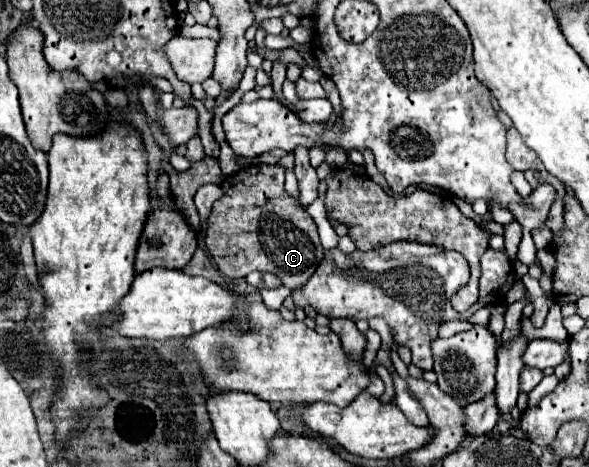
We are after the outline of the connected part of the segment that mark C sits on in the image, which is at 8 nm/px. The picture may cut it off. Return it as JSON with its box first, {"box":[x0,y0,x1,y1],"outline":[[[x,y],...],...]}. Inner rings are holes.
{"box":[206,166,324,290],"outline":[[[246,166],[224,178],[220,186],[224,194],[214,202],[206,224],[206,248],[218,270],[228,278],[244,278],[254,270],[272,272],[290,290],[308,282],[324,260],[324,248],[310,214],[296,206],[284,190],[284,168]]]}

